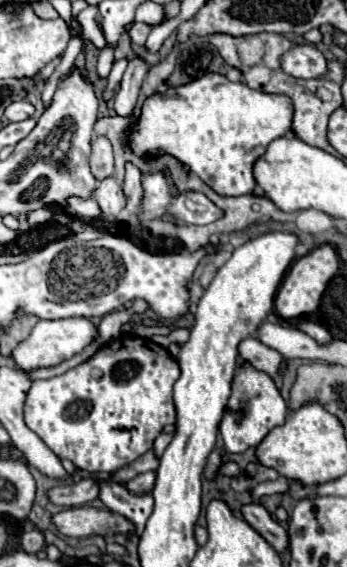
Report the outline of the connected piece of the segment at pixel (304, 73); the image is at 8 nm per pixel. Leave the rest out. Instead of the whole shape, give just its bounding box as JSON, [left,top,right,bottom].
[280,44,326,78]

